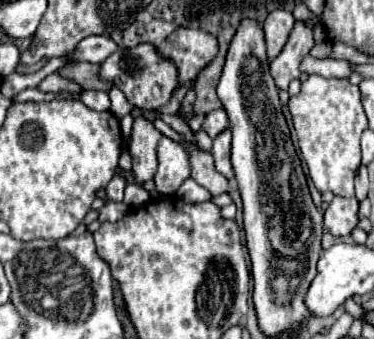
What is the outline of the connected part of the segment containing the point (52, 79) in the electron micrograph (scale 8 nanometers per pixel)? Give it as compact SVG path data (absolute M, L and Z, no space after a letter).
M53 72L44 78L40 85L38 85L40 91L52 91L52 93L60 93L60 91L74 91L74 93L80 93L82 87L76 83L62 77L58 72Z

